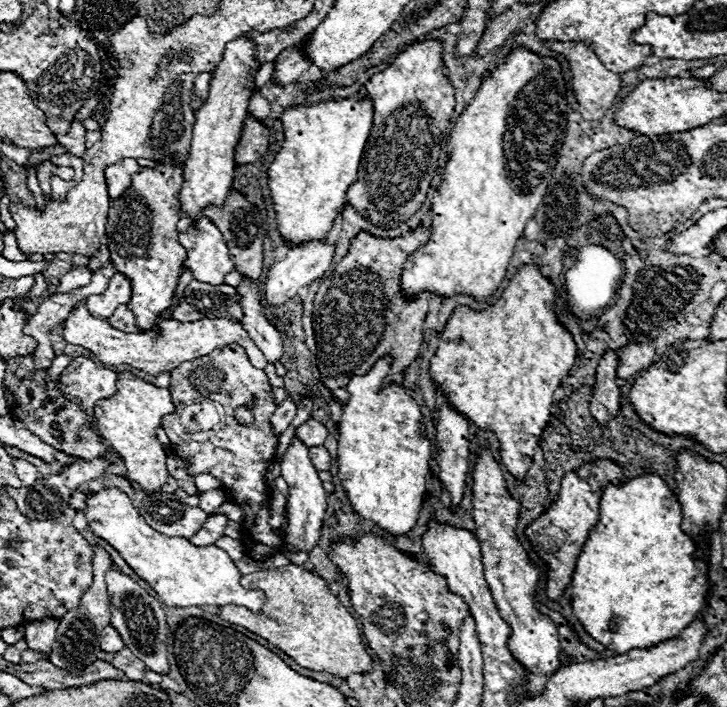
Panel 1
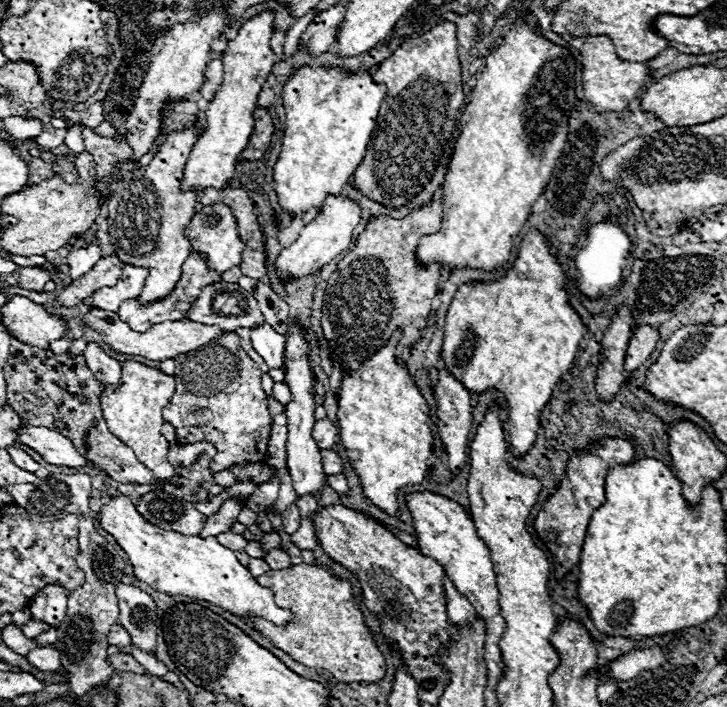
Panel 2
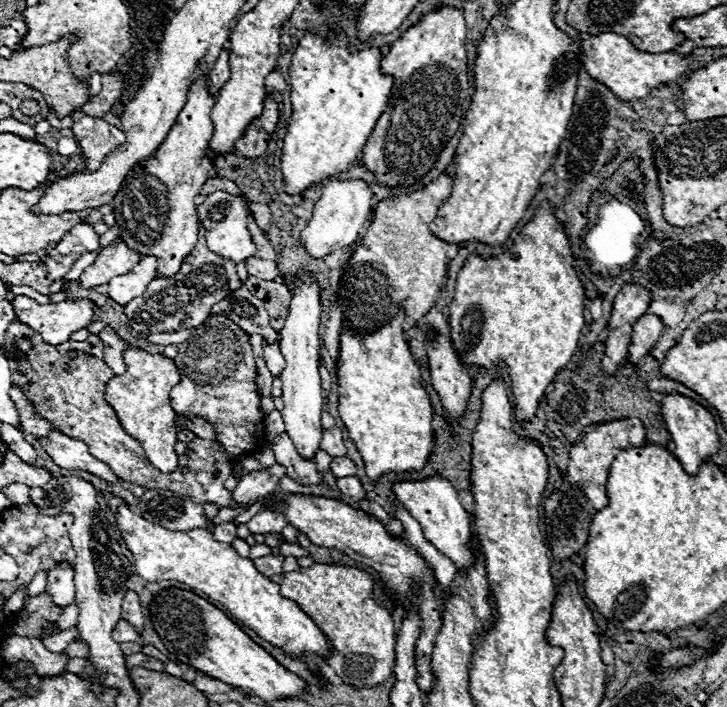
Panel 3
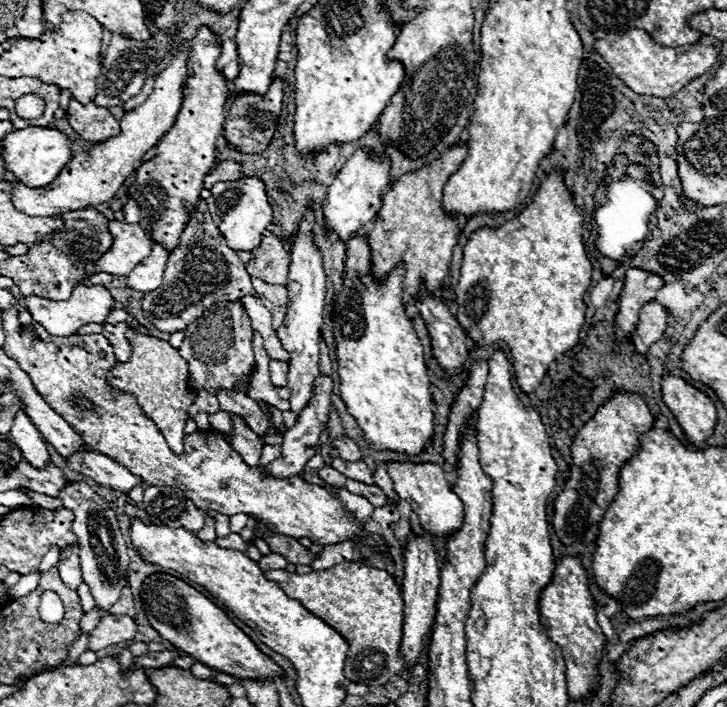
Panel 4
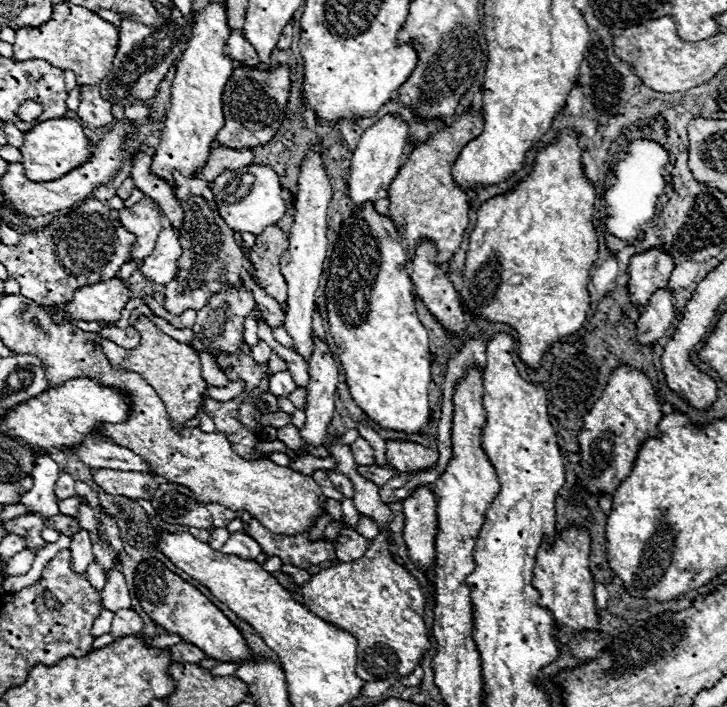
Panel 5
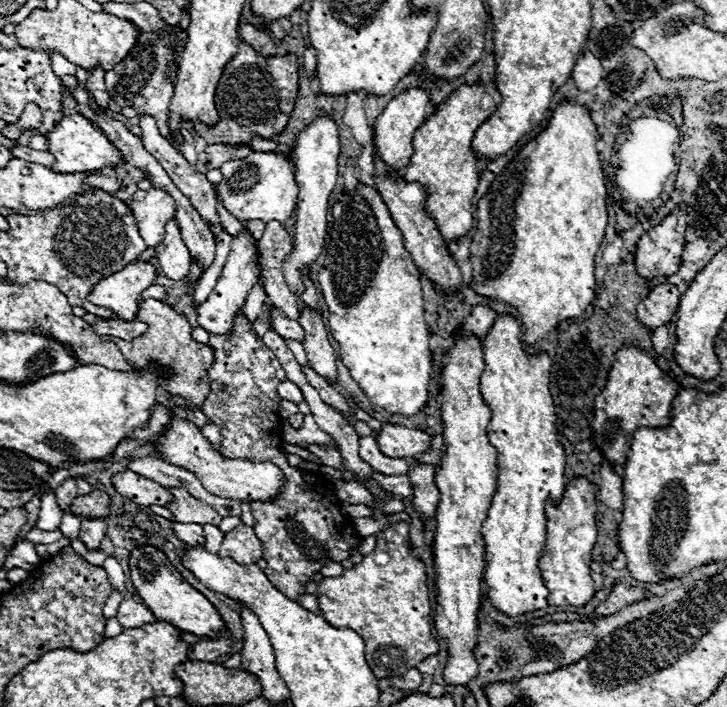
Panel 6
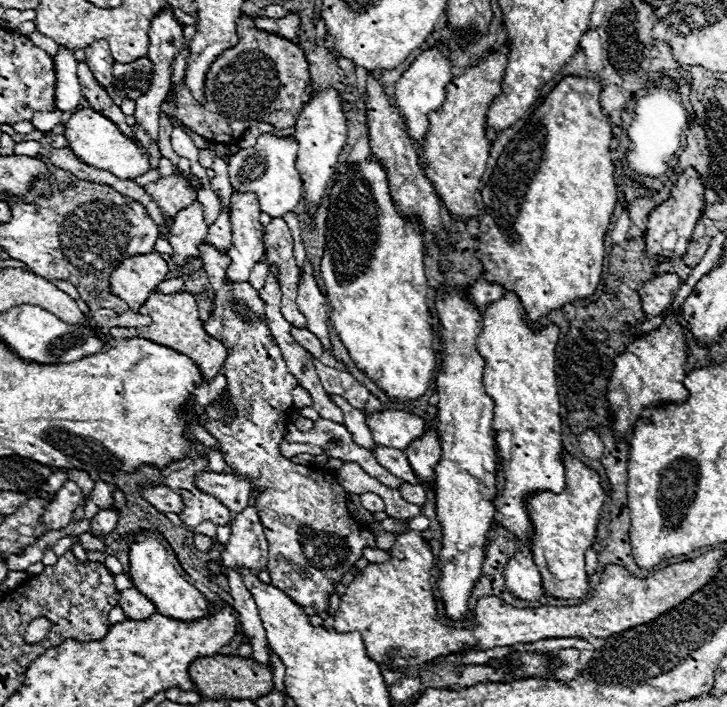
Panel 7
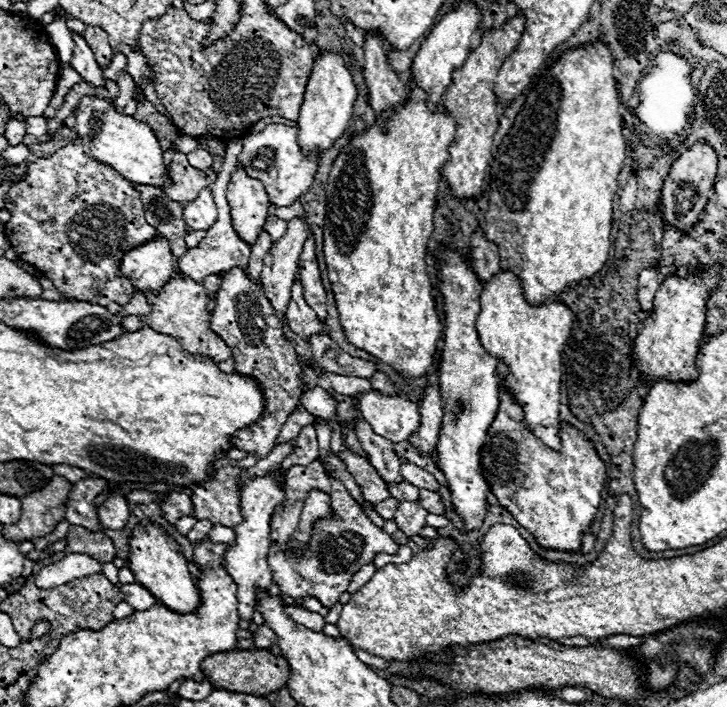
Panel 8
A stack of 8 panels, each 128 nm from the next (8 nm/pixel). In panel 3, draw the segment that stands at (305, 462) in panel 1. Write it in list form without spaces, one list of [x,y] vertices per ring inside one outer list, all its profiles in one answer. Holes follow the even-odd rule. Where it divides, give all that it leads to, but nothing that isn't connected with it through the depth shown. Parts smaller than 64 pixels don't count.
[[[306,278],[304,282],[296,282],[296,290],[288,308],[288,318],[284,328],[278,332],[280,334],[280,352],[284,354],[286,366],[280,374],[282,378],[282,400],[284,400],[284,408],[282,408],[282,416],[284,416],[284,424],[286,424],[286,434],[292,438],[296,452],[304,458],[304,460],[314,460],[318,448],[320,448],[320,440],[322,440],[322,426],[320,426],[320,412],[324,406],[324,394],[320,388],[320,374],[318,374],[318,366],[320,366],[320,314],[322,314],[322,306],[320,306],[320,294],[318,294],[318,286],[312,282],[312,278]]]

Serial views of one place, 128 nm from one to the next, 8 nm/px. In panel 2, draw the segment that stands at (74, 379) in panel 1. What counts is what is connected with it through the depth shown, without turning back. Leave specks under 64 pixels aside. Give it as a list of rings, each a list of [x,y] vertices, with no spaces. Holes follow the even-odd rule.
[[[96,342],[86,346],[84,358],[86,358],[86,366],[94,372],[96,380],[100,380],[100,384],[110,386],[110,384],[120,382],[120,362],[114,360],[112,356],[106,356],[104,350]]]

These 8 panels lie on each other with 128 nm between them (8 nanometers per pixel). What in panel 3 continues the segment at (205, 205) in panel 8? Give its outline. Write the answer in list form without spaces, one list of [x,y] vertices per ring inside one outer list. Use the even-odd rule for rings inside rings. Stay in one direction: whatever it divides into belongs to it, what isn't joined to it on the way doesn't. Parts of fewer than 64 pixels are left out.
[[[144,256],[132,272],[128,274],[122,274],[120,278],[112,278],[108,282],[108,298],[112,298],[116,304],[124,306],[128,304],[132,298],[136,296],[142,296],[146,286],[156,278],[154,272],[156,272],[156,266],[158,266],[158,260],[152,258],[152,256]]]

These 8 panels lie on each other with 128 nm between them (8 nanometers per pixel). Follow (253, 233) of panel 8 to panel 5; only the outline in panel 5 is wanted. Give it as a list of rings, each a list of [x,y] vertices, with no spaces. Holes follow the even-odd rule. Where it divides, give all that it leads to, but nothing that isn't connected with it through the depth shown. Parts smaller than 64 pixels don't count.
[[[222,290],[218,294],[214,294],[208,304],[196,312],[196,322],[192,326],[192,342],[190,346],[200,354],[204,350],[208,350],[214,358],[218,358],[220,352],[226,354],[234,354],[242,342],[244,342],[244,318],[254,310],[254,298],[252,292],[246,290]]]

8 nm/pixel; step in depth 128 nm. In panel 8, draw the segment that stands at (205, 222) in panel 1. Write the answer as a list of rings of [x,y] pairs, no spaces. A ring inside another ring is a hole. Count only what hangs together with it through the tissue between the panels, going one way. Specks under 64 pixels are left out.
[[[270,124],[260,134],[250,134],[242,138],[244,148],[238,156],[238,164],[250,174],[250,178],[256,178],[264,184],[268,200],[276,208],[290,206],[304,192],[308,192],[318,170],[316,158],[314,156],[304,158],[304,154],[300,152],[296,136],[298,136],[298,128],[288,128],[284,124]]]

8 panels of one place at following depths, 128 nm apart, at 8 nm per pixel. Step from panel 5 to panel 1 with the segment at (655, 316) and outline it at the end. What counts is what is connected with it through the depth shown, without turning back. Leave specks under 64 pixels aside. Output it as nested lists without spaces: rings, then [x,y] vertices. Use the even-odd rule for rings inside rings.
[[[628,344],[618,352],[618,370],[616,376],[620,380],[628,380],[630,376],[644,372],[654,364],[654,346],[652,344]]]

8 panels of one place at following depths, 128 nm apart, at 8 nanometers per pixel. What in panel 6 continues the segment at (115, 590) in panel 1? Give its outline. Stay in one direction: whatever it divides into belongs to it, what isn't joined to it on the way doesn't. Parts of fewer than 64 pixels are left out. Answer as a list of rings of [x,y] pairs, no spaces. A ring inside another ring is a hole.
[[[108,556],[106,562],[104,562],[104,570],[108,574],[108,580],[112,582],[112,588],[120,590],[124,594],[126,592],[126,582],[124,582],[124,572],[122,572],[122,566],[118,564],[118,560]]]

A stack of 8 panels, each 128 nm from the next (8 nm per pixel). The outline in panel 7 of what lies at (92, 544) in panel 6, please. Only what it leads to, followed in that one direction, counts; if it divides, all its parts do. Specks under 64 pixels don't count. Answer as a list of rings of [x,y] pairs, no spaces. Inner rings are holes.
[[[108,508],[108,510],[100,510],[92,520],[90,520],[90,532],[96,536],[106,536],[110,532],[114,532],[118,524],[118,512]]]

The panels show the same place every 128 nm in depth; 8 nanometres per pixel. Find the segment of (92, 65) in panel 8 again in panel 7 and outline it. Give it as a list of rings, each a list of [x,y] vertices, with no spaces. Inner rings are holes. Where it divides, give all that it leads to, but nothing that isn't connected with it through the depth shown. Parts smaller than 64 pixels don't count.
[[[78,64],[78,80],[82,86],[82,94],[88,100],[88,106],[100,114],[104,114],[106,118],[112,118],[112,122],[116,122],[116,126],[120,128],[120,132],[132,140],[136,140],[136,134],[132,132],[132,128],[126,124],[126,116],[122,114],[122,110],[110,100],[110,96],[106,94],[106,90],[94,80],[92,72],[88,70],[86,64]]]

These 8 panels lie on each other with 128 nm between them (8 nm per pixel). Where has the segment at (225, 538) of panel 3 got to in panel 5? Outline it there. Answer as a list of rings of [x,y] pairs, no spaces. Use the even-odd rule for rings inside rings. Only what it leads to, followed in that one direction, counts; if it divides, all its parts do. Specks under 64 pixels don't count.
[[[208,504],[206,508],[210,510],[212,522],[214,522],[216,528],[226,528],[228,522],[230,522],[232,518],[236,518],[236,512],[232,512],[232,510],[228,510],[228,508],[220,506],[220,504]]]

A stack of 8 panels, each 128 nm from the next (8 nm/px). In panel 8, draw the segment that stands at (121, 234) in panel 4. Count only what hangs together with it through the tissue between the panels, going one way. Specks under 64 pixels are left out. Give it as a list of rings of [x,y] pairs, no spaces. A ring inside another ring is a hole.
[[[182,152],[172,154],[168,176],[172,182],[162,186],[164,194],[168,194],[168,198],[172,198],[176,202],[184,202],[184,204],[194,200],[202,188],[210,186],[216,180],[216,174],[210,168],[200,170],[200,172],[196,168],[192,168]]]

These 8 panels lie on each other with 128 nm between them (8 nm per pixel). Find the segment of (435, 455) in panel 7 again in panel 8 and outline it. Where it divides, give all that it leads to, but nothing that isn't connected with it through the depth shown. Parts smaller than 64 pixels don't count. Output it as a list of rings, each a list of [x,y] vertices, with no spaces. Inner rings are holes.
[[[426,388],[422,400],[420,400],[420,426],[416,434],[408,440],[418,454],[432,454],[442,426],[442,400],[438,388]]]

